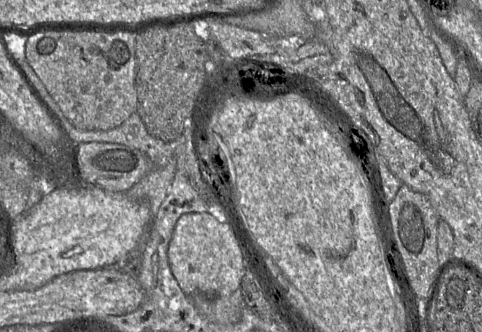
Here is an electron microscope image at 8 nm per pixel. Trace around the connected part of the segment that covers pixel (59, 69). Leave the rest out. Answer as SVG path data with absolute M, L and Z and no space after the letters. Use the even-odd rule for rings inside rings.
M41 32L27 37L25 51L28 63L77 129L110 130L137 111L136 36L127 32Z

